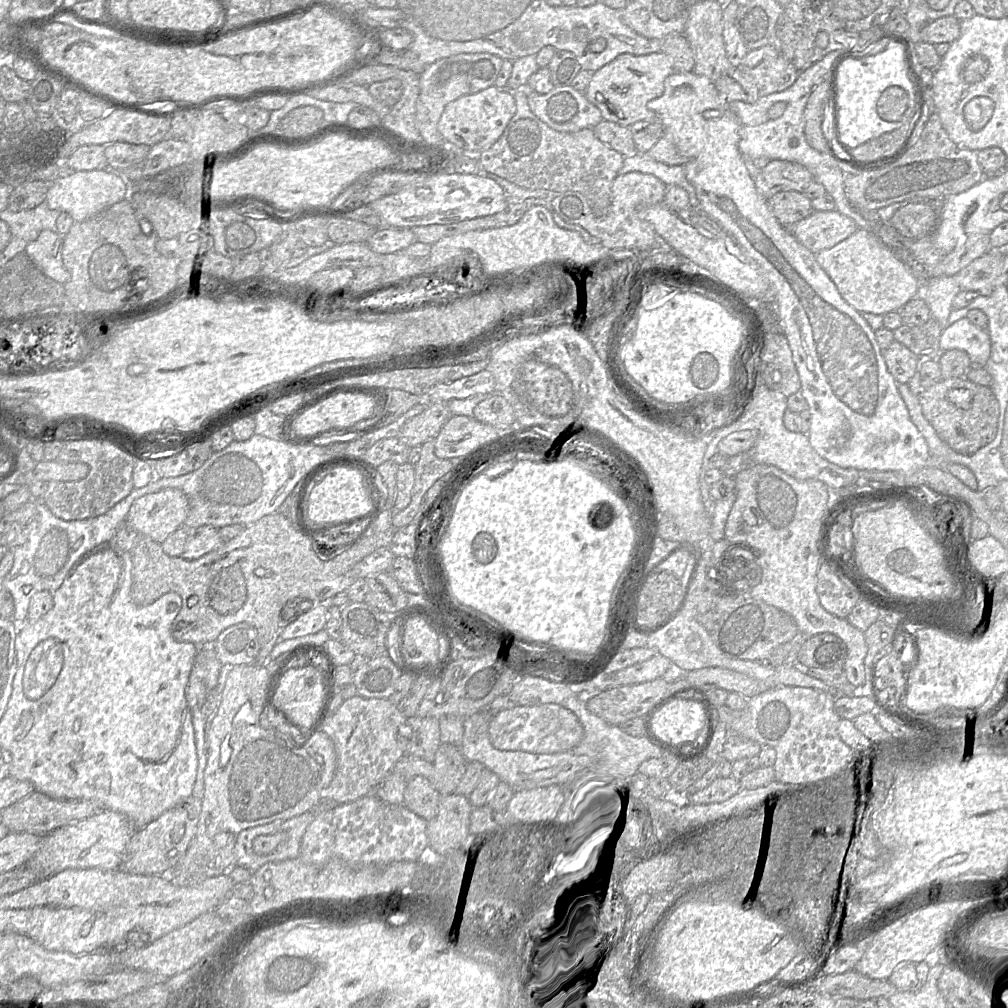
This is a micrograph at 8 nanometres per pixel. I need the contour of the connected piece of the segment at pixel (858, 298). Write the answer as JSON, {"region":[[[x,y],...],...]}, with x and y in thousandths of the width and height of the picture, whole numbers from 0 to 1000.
{"region":[[[852,226],[827,245],[809,252],[812,262],[827,280],[835,296],[853,311],[878,313],[892,309],[908,296],[912,279],[863,227]]]}

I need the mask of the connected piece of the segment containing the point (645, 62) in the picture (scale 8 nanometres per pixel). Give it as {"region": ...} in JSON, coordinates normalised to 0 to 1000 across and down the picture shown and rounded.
{"region":[[[657,51],[641,55],[619,53],[587,73],[580,95],[597,113],[598,119],[609,121],[617,126],[625,126],[633,120],[650,118],[651,112],[642,107],[642,102],[655,96],[660,89],[661,77],[669,71],[666,58]]]}

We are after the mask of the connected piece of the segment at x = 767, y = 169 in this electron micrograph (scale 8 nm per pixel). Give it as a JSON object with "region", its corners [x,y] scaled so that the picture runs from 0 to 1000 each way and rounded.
{"region":[[[764,160],[748,177],[751,189],[760,197],[776,189],[796,190],[808,180],[806,172],[797,164],[778,160]]]}

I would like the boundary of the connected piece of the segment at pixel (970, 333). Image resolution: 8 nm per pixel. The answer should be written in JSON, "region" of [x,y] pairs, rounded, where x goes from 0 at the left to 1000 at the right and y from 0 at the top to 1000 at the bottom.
{"region":[[[957,314],[936,326],[932,345],[933,349],[954,347],[960,351],[964,363],[977,364],[983,350],[983,337],[979,328]]]}

